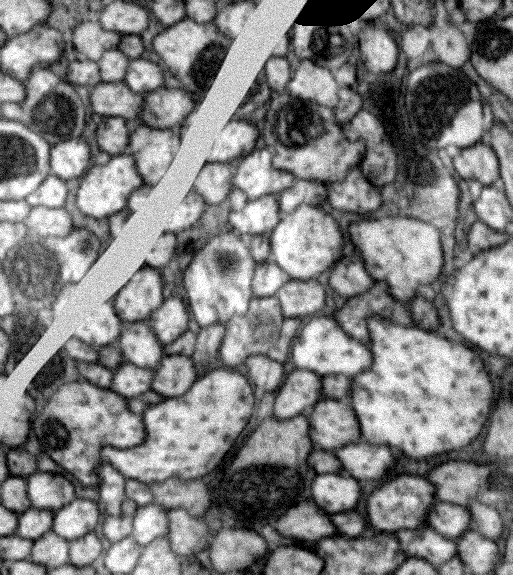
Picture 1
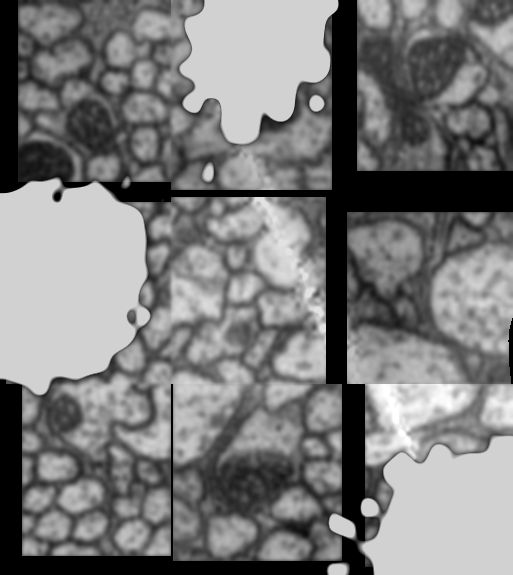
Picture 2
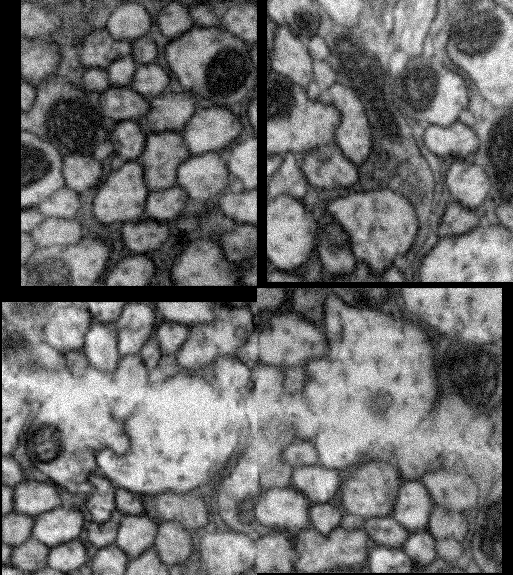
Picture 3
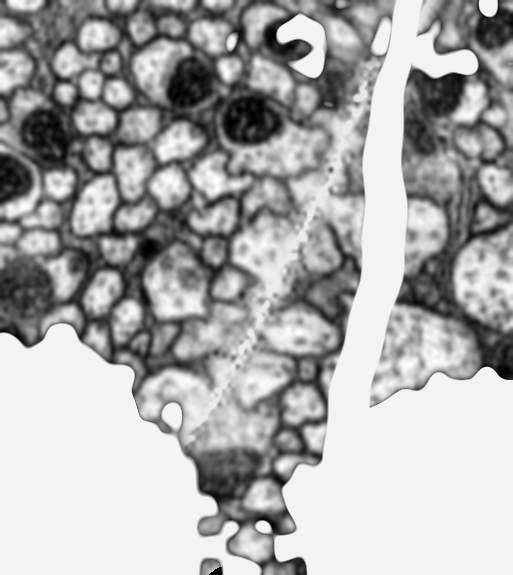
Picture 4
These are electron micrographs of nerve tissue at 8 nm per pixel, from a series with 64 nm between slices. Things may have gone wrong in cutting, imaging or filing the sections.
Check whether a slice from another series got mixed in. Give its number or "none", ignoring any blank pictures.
none

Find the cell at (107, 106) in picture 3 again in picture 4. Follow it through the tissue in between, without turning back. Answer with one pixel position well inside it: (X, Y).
(88, 118)

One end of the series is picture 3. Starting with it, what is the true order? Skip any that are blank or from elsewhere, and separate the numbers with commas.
3, 4, 2, 1

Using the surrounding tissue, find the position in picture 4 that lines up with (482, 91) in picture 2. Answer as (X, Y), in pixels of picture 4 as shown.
(491, 111)

